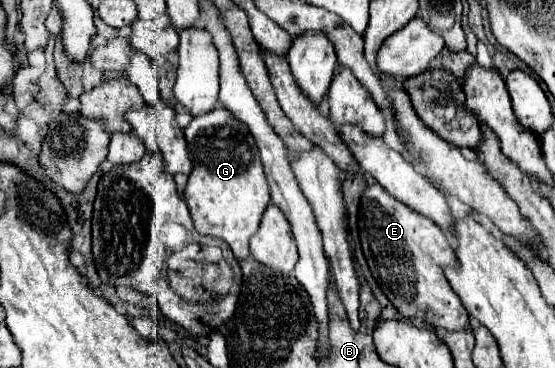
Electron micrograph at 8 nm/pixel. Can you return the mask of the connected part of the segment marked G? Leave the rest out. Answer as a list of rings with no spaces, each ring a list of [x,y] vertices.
[[[222,108],[194,116],[184,134],[194,160],[190,180],[184,188],[184,200],[194,220],[194,230],[202,236],[226,240],[234,258],[238,262],[246,260],[250,256],[248,240],[258,230],[262,212],[270,202],[268,182],[254,136],[244,122]]]

